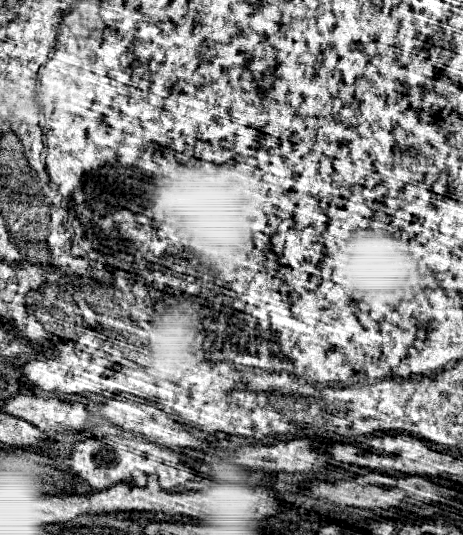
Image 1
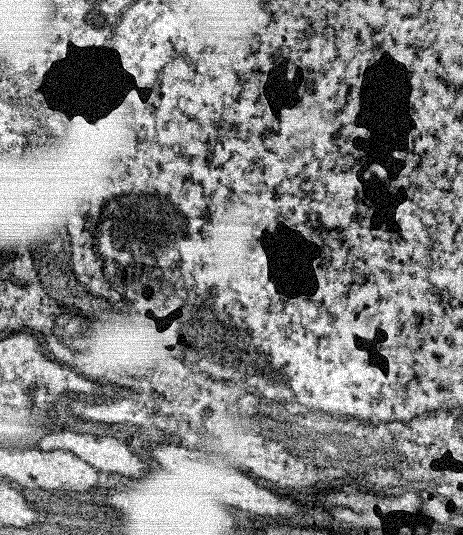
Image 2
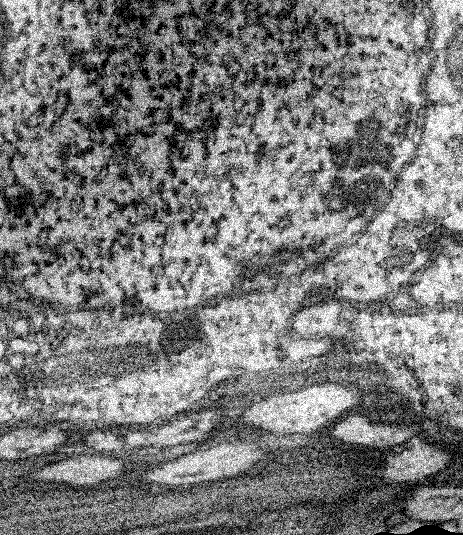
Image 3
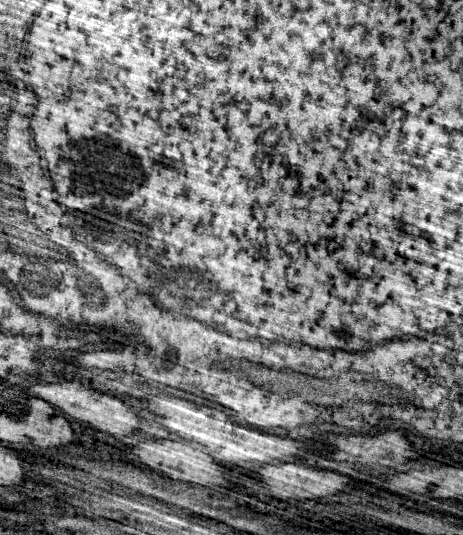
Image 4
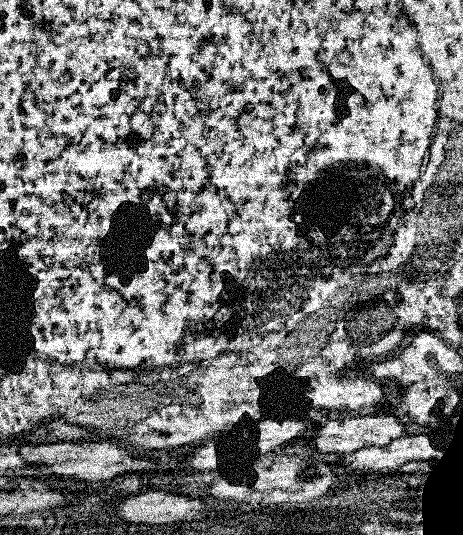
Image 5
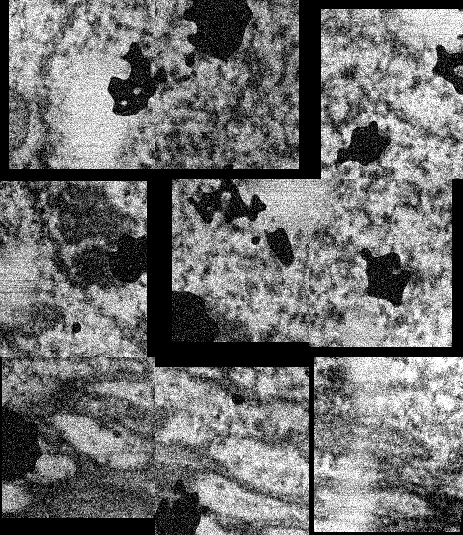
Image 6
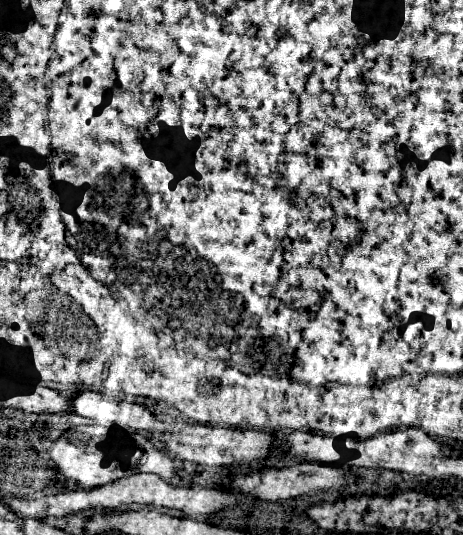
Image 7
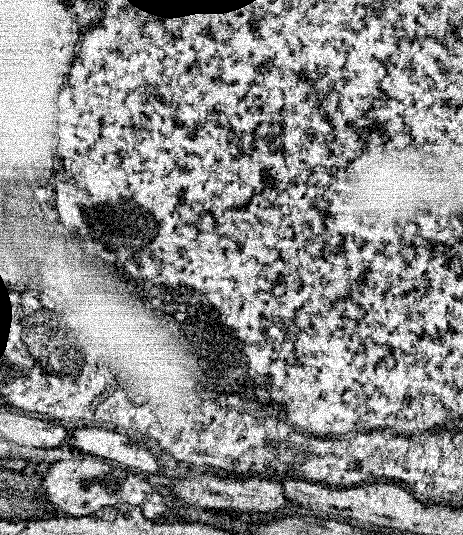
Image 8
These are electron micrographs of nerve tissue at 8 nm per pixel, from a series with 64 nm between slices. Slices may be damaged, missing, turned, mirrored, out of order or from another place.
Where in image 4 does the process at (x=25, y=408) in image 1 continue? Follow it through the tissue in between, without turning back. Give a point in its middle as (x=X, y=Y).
(x=102, y=411)

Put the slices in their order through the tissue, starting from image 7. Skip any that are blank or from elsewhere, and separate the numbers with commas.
7, 8, 1, 5, 2, 4, 6, 3

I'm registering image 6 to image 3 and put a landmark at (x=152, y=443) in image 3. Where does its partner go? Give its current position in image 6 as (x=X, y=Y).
(x=279, y=521)

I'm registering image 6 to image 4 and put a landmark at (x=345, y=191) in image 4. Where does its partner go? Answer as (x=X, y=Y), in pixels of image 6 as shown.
(x=330, y=230)

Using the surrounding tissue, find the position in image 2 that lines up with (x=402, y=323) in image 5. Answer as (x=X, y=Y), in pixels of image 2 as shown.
(x=42, y=331)

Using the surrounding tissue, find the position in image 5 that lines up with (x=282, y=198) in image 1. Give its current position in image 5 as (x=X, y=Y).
(x=186, y=190)

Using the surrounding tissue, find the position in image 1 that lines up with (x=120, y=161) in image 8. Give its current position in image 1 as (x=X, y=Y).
(x=112, y=129)

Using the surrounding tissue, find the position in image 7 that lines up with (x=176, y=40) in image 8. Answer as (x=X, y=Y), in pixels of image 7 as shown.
(x=158, y=4)

